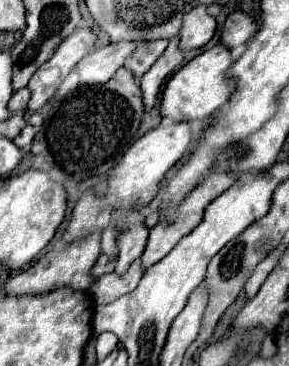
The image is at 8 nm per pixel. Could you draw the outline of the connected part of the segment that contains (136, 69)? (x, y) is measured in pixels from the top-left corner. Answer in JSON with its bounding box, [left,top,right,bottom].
[124,39,168,81]

